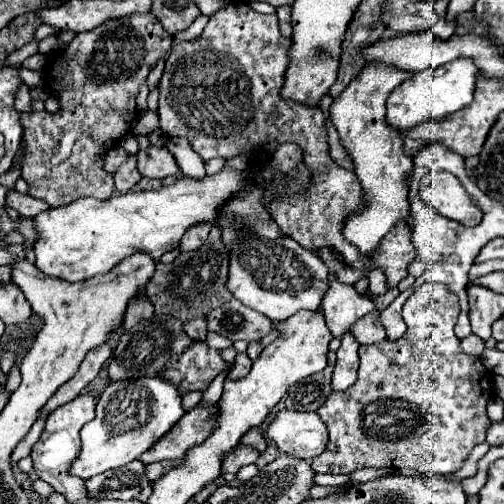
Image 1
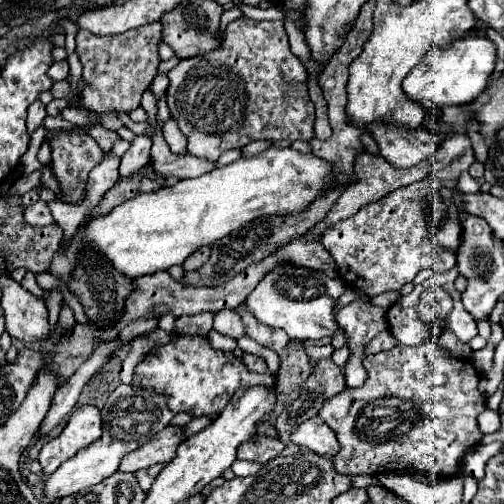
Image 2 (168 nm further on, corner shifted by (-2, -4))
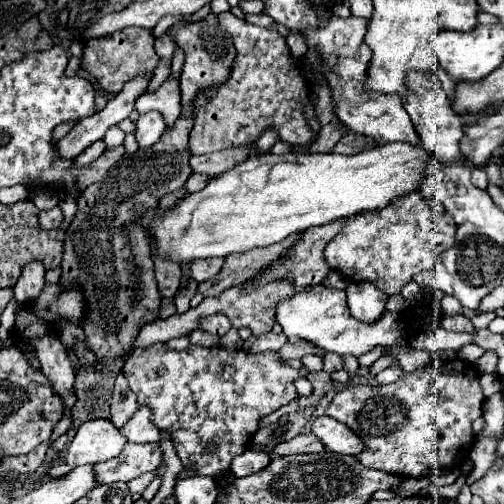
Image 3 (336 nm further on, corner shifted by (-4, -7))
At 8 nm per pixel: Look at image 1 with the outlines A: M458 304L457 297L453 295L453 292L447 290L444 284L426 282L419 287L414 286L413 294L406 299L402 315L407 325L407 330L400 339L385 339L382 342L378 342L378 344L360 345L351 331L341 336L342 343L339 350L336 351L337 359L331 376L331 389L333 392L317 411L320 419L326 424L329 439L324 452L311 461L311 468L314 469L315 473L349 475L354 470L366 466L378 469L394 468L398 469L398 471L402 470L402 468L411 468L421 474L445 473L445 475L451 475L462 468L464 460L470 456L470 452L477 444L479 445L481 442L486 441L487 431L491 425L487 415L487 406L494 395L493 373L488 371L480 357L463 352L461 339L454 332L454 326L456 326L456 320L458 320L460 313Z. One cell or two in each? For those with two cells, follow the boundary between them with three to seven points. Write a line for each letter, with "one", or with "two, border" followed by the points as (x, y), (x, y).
A: two, border (360, 345), (358, 347), (359, 366), (355, 382), (342, 391), (333, 391)

